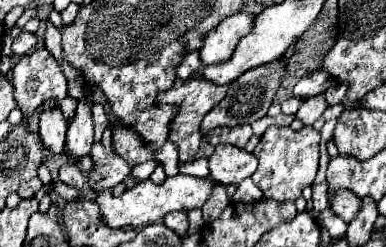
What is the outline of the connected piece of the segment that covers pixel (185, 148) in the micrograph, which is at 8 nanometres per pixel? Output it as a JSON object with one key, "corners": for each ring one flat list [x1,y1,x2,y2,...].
{"corners":[[195,81,195,85,177,85,177,87,171,87,167,93,161,93,155,101,155,105,173,105,177,111,171,119,171,125,169,125,169,139,179,147,179,159,181,161,191,161,195,159,193,155,197,153,199,149,199,143,201,143,201,121,203,117,217,105,221,103,221,99,225,97,229,85,219,85,219,89,215,89,213,85,203,85,203,81]]}

